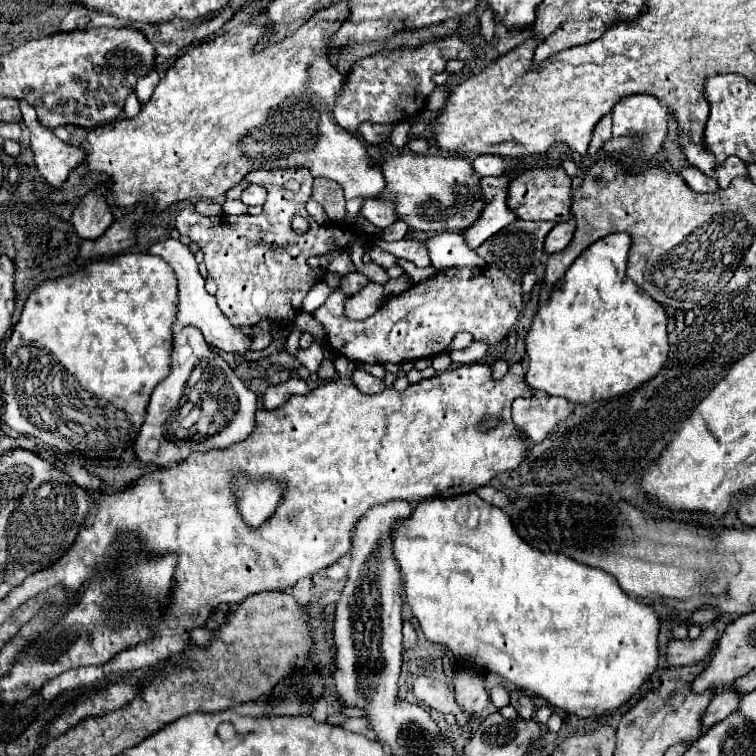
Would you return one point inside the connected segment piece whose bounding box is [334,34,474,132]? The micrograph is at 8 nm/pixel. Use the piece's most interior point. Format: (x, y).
(390, 87)

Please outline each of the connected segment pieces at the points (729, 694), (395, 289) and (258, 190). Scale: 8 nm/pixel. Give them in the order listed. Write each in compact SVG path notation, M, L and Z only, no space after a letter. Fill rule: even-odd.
M732 688L718 692L718 694L712 698L712 702L710 702L708 710L706 710L706 718L702 718L702 722L706 722L706 728L722 722L722 720L728 718L734 710L738 710L740 698L742 698L742 694L740 694L738 690L732 690Z
M402 274L400 278L390 280L390 282L384 286L384 294L386 294L386 296L390 296L390 294L400 294L400 292L404 292L410 284L412 284L412 278L410 278L408 274Z
M250 184L244 194L242 194L242 202L246 206L260 206L266 202L266 188L264 186L258 186L258 184Z

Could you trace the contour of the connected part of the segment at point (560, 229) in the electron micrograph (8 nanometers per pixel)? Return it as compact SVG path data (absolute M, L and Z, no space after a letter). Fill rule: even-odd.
M568 220L568 222L562 222L562 224L556 224L548 236L546 236L546 242L544 242L544 250L548 254L554 254L554 252L562 252L570 240L574 236L574 222Z

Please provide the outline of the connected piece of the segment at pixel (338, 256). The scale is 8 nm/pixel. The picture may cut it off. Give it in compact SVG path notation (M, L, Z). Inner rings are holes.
M346 248L336 250L336 252L328 252L328 254L322 254L322 256L314 256L314 258L308 260L308 264L310 264L310 268L322 268L326 272L336 272L336 274L342 274L342 276L356 272L356 266L352 264Z

